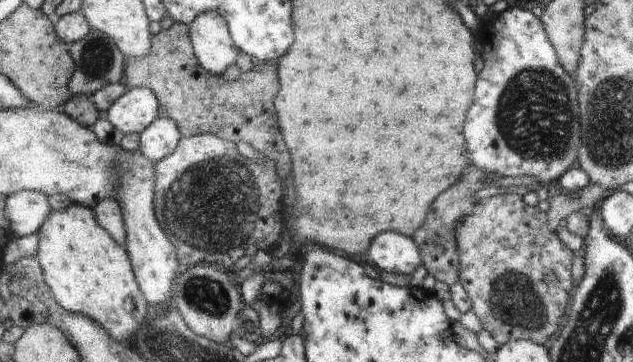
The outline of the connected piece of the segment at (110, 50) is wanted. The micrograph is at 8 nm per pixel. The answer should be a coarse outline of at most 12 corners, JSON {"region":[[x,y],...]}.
{"region":[[105,32],[69,45],[71,91],[92,97],[122,82],[123,55]]}

